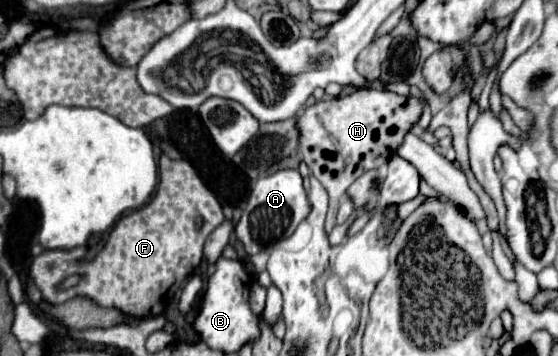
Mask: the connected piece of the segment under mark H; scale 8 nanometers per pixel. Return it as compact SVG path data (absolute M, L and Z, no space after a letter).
M360 89L342 99L318 101L306 107L298 119L300 153L308 163L312 175L326 187L330 195L328 231L334 227L340 199L348 187L366 171L386 165L396 155L400 141L420 121L426 99L414 95L398 95L392 91L366 91Z

